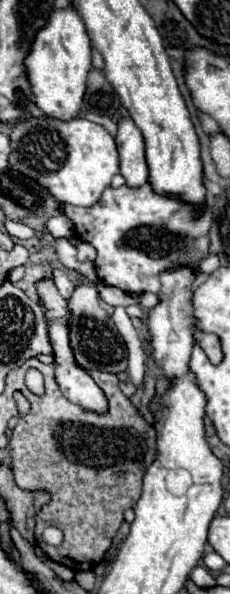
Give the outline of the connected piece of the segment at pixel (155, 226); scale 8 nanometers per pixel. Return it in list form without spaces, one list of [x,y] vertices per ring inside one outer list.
[[[145,183],[139,189],[131,189],[127,185],[113,189],[107,187],[101,195],[101,199],[91,205],[91,207],[73,207],[73,205],[63,205],[63,213],[73,221],[75,225],[75,237],[81,241],[87,241],[95,247],[97,259],[95,259],[95,269],[97,277],[111,287],[117,287],[121,291],[141,295],[141,293],[157,293],[161,283],[159,283],[159,273],[175,267],[175,265],[193,265],[197,267],[209,253],[209,237],[207,231],[211,227],[211,209],[193,209],[189,203],[183,203],[181,199],[165,197],[153,193],[151,185]]]

